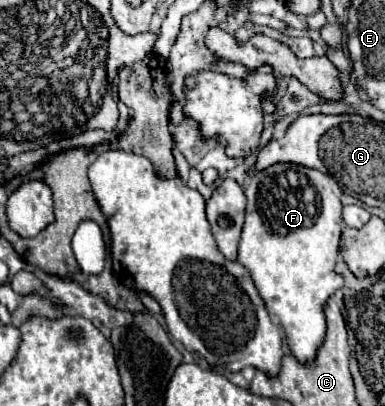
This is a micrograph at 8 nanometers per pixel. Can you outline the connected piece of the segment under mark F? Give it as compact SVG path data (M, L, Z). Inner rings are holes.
M277 163L263 171L257 171L245 187L247 207L237 261L249 269L269 315L273 315L279 325L285 327L291 353L297 357L299 363L311 363L317 357L327 331L325 305L329 297L343 287L343 277L333 271L343 229L343 205L339 201L337 189L339 187L331 175L323 175L317 169L295 163Z

